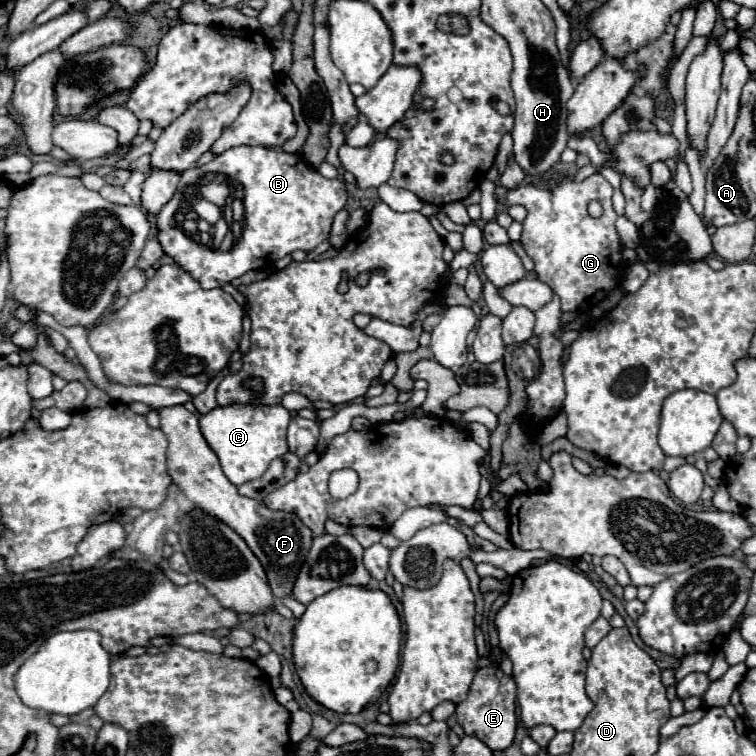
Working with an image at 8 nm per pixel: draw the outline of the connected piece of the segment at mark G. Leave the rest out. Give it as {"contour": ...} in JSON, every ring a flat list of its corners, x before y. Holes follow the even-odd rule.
{"contour":[[594,173,584,181,574,181,572,175,560,175,560,181,542,177,514,189,496,183,494,197,506,207,526,207,528,215,522,221,524,231,520,243,534,261,538,279,548,283,560,297,562,311,582,313,618,285,620,273,624,271,620,255,622,245,614,227,618,215,612,209,612,185,600,173],[592,199,600,201,604,207,604,215,600,219,592,219,588,215,588,203]]}

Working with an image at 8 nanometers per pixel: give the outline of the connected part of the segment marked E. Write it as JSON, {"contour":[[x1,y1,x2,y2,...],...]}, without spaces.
{"contour":[[488,665,476,671,468,697,456,705,456,717,466,735,474,735,494,751,504,751,512,745,516,733,516,683,502,673,498,665]]}

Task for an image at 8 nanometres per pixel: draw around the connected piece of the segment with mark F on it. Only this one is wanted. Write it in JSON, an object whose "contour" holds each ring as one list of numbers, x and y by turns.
{"contour":[[182,405,164,407,164,409,158,409,158,413,160,413,160,429,170,441,168,473,172,477,174,485,206,515,224,521,238,535,242,535,242,539,248,543,248,547,254,551,254,555,264,565,276,599,290,595,296,575,310,551,312,531,294,513,274,511,256,499,238,495,238,487,234,483,230,483,226,479,226,475,222,473,216,453,212,451,212,455,210,455,210,447,198,427,198,415,190,413]]}

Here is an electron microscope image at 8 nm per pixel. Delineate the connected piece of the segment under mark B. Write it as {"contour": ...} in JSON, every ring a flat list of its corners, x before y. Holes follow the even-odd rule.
{"contour":[[232,147,216,155,210,163,182,173,182,183,174,197,158,213,158,241,164,253,186,269,204,289,214,289,230,283,234,277,252,269,262,269,290,255,296,249,312,251,330,235,334,215,346,205,348,191,342,179,326,179,314,167,302,161,300,155,276,151,272,147],[206,173,222,173,236,179,244,187,244,229,230,251,210,249,196,243,180,225,174,225,174,213,180,207,184,191]]}

